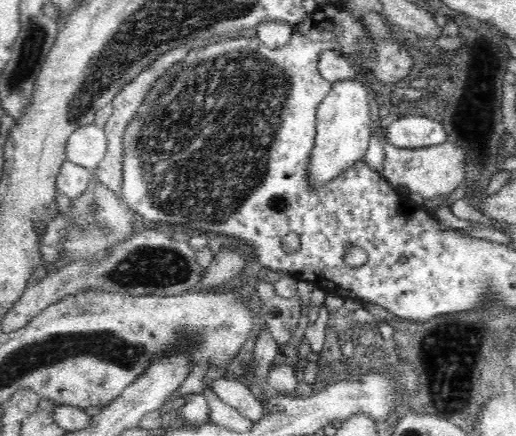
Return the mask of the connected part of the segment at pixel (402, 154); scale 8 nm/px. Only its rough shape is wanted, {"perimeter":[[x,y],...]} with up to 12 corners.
{"perimeter":[[385,142],[381,175],[424,200],[456,190],[463,150]]}

